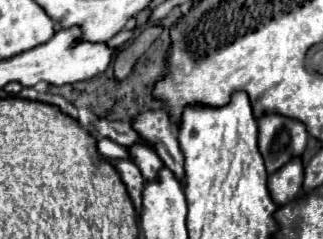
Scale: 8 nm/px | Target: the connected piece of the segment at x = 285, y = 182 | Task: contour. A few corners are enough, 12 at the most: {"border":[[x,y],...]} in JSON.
{"border":[[293,157],[269,175],[269,195],[285,205],[303,187],[303,161]]}

